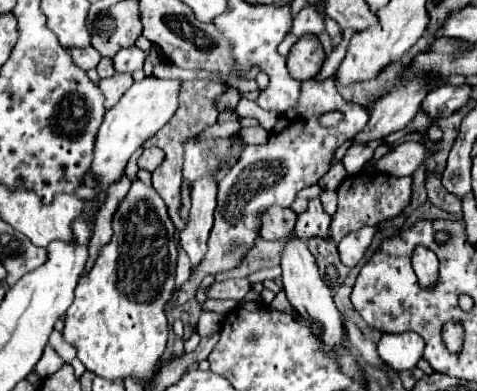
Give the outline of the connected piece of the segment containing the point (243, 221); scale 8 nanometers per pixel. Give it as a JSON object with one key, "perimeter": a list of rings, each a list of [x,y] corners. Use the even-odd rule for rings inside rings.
{"perimeter":[[[327,78],[327,80],[305,80],[301,82],[301,100],[297,100],[297,104],[293,108],[287,108],[283,114],[279,114],[279,120],[275,122],[271,134],[269,134],[269,140],[267,144],[263,146],[245,146],[241,158],[237,160],[237,164],[229,170],[229,174],[219,182],[219,192],[217,192],[217,208],[215,208],[215,224],[213,224],[213,230],[211,230],[211,236],[209,236],[209,250],[203,258],[203,262],[199,264],[197,268],[197,274],[191,276],[183,288],[175,294],[175,302],[169,302],[171,306],[181,306],[187,302],[187,292],[195,292],[197,290],[197,284],[201,282],[203,276],[217,276],[221,272],[229,272],[233,268],[237,268],[243,258],[247,256],[247,252],[255,246],[255,240],[259,238],[259,228],[261,228],[261,216],[263,212],[269,208],[269,206],[281,206],[281,208],[289,208],[297,196],[297,192],[301,188],[307,188],[307,186],[313,186],[317,184],[317,180],[331,168],[331,162],[335,158],[335,152],[337,148],[341,148],[347,140],[351,140],[357,132],[361,132],[365,128],[369,120],[369,112],[359,106],[359,104],[353,104],[349,100],[345,100],[333,78]],[[329,110],[339,110],[343,112],[343,120],[333,126],[333,128],[323,128],[319,126],[319,116],[329,112]]]}

